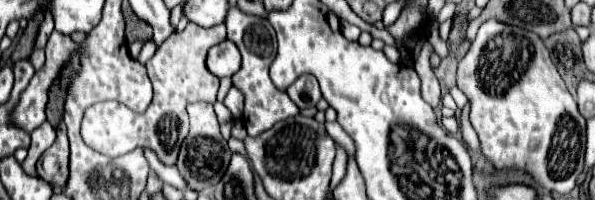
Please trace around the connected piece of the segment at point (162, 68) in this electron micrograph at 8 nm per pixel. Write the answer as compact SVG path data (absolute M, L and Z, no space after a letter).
M187 24L183 32L175 32L175 36L169 36L161 48L153 54L153 58L145 64L147 74L153 84L153 100L147 108L147 112L137 114L131 112L125 104L119 104L115 100L109 102L97 102L85 110L83 122L81 122L81 136L87 146L99 152L99 148L107 148L109 158L121 156L121 150L133 150L139 146L151 148L157 158L173 166L179 148L189 132L189 116L187 116L187 104L191 102L215 102L219 78L213 76L207 66L207 50L227 38L225 24L217 24L211 28L201 28L197 24Z

